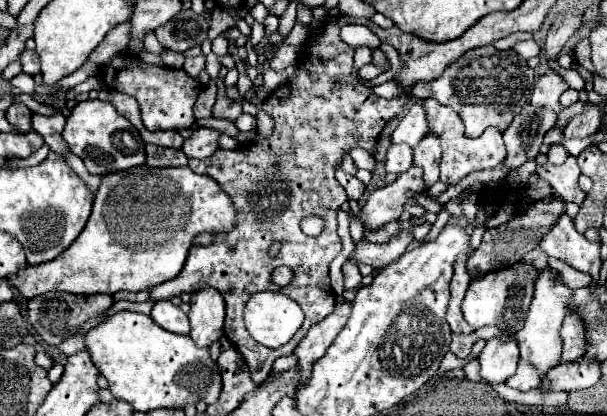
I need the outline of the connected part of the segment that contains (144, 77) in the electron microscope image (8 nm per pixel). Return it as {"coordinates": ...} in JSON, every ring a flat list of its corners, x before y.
{"coordinates":[[116,56,102,68,102,78,110,90,124,92,134,96,140,104,142,124,150,132,158,130,184,130,194,124,194,102,202,90,200,82,188,76,182,68,168,68,168,66,152,66,142,62,140,58,130,56]]}

